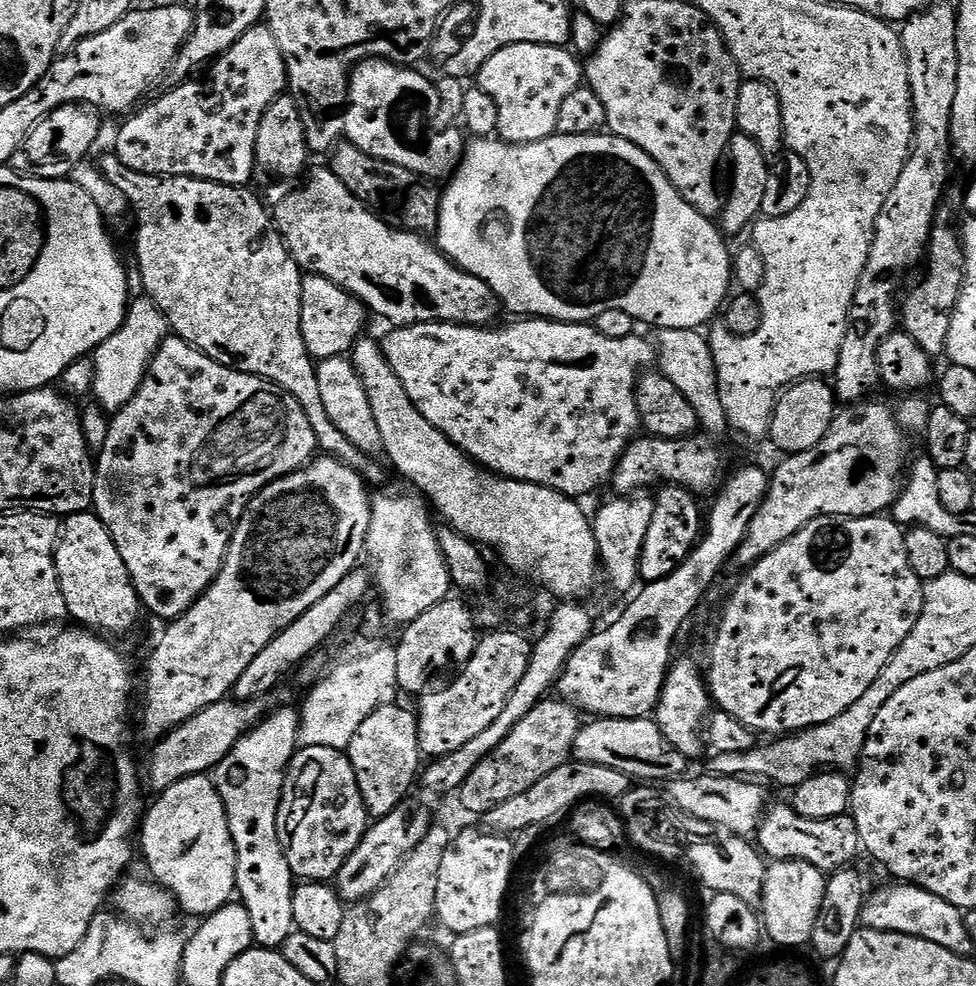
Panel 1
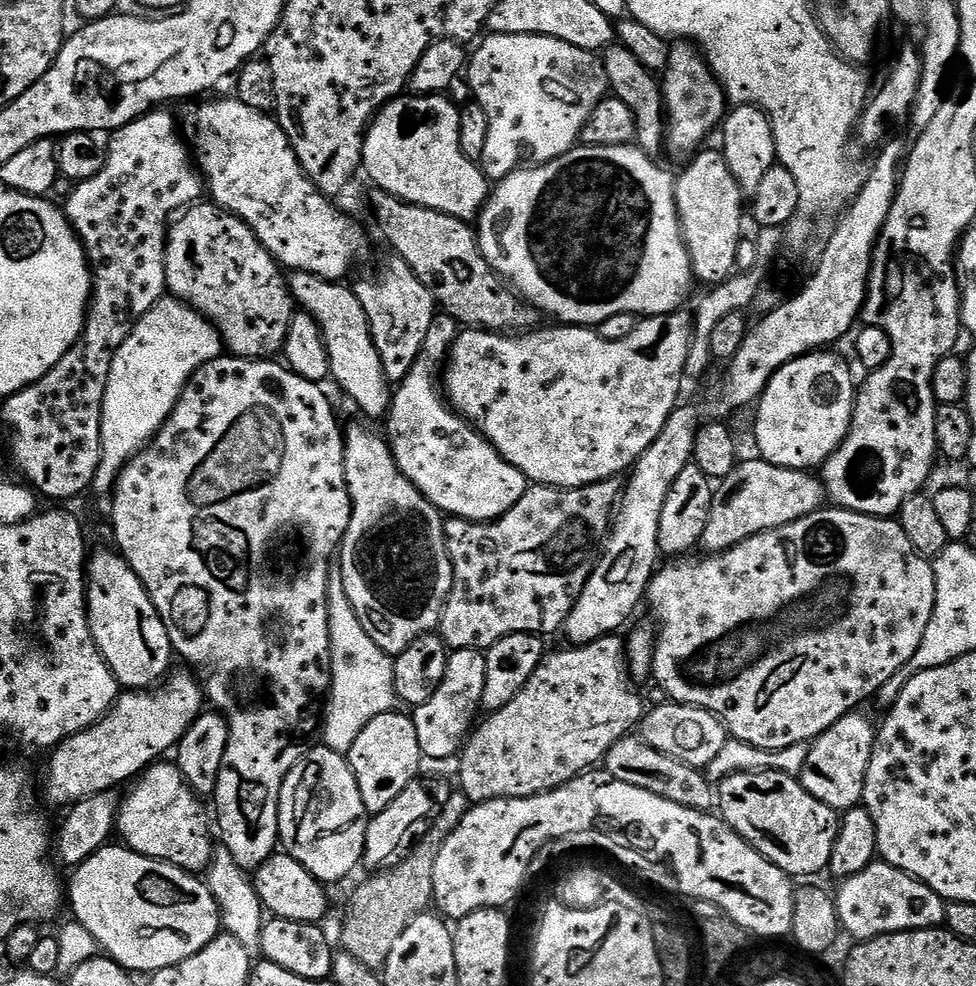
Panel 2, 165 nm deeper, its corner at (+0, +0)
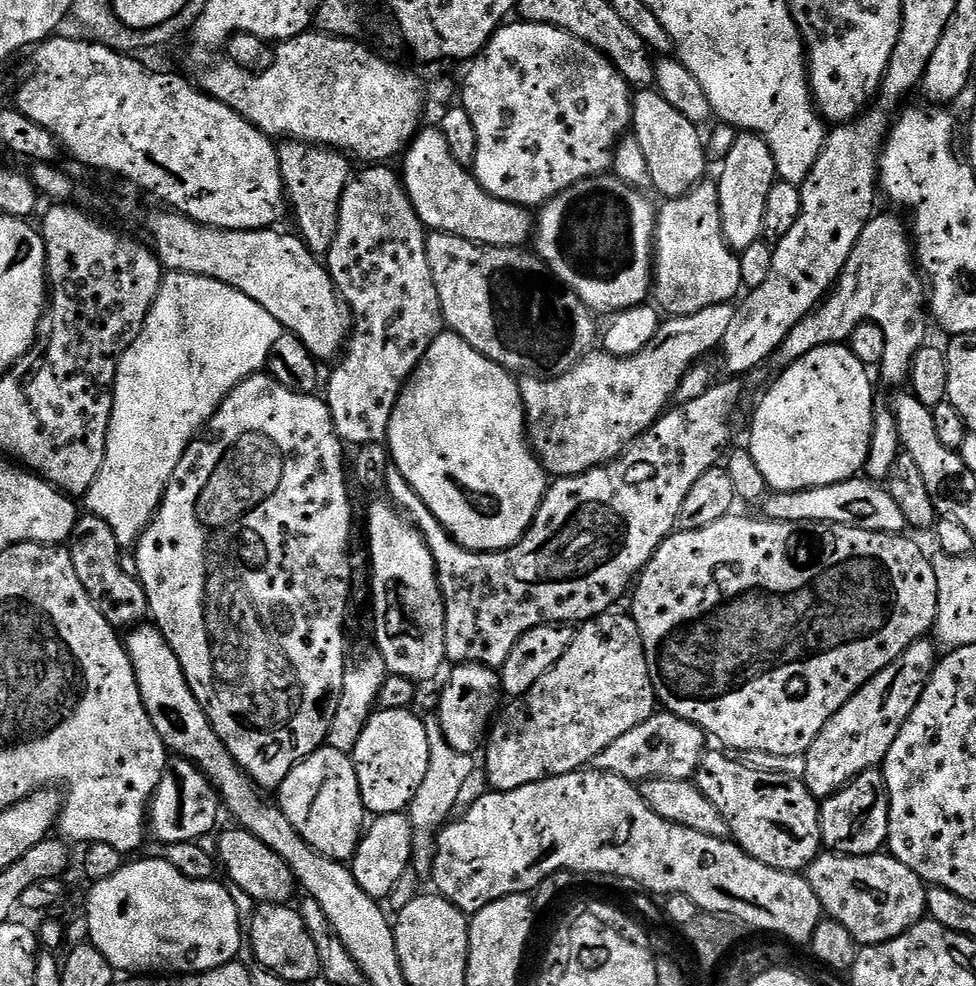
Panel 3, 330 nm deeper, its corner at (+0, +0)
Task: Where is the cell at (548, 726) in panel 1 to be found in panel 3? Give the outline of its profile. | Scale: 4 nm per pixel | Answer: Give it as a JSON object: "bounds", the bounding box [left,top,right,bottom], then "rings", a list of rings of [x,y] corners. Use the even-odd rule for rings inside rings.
{"bounds":[482,610,657,791],"rings":[[[609,610],[592,620],[583,621],[579,625],[580,632],[578,628],[562,658],[558,658],[558,662],[554,662],[554,666],[550,666],[550,670],[546,670],[546,674],[526,690],[526,694],[509,699],[508,705],[503,705],[487,733],[488,745],[485,743],[482,748],[482,769],[491,791],[518,790],[534,782],[587,769],[596,756],[610,746],[610,742],[618,742],[622,734],[630,734],[634,726],[646,722],[657,711],[656,691],[650,682],[638,626],[631,615],[624,613],[623,616],[616,611]]]}

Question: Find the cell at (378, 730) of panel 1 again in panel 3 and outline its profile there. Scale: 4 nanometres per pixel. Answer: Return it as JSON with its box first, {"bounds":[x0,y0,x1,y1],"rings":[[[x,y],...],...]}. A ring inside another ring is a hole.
{"bounds":[350,708,430,816],"rings":[[[407,708],[373,711],[362,730],[362,738],[358,738],[358,746],[354,746],[350,753],[358,774],[362,802],[365,809],[376,816],[404,812],[426,778],[430,766],[430,742],[424,720],[414,713]]]}

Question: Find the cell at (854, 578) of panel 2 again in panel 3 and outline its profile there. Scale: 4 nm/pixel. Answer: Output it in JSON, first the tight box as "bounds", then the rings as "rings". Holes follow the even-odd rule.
{"bounds":[630,514,938,757],"rings":[[[729,514],[718,518],[718,522],[710,522],[710,526],[702,526],[698,530],[676,530],[672,535],[666,537],[660,545],[656,547],[656,553],[648,559],[648,565],[644,567],[638,579],[634,584],[632,596],[632,609],[630,615],[633,622],[638,626],[640,637],[642,638],[642,646],[646,654],[646,666],[650,670],[650,682],[656,691],[657,701],[667,711],[672,712],[678,718],[689,720],[691,724],[700,727],[705,737],[717,740],[725,749],[737,752],[763,752],[765,757],[772,756],[797,756],[803,757],[810,750],[810,746],[814,742],[814,738],[818,738],[818,734],[822,730],[822,726],[826,726],[826,722],[830,722],[830,718],[834,718],[834,714],[838,710],[842,710],[842,706],[846,706],[846,702],[859,688],[866,682],[878,675],[886,666],[890,666],[890,662],[894,662],[907,648],[912,645],[915,640],[923,640],[936,627],[936,615],[938,614],[938,582],[934,578],[934,570],[932,569],[932,561],[912,540],[907,540],[907,535],[897,534],[895,532],[871,532],[870,530],[858,530],[857,528],[848,528],[845,524],[819,524],[818,522],[808,522],[807,524],[799,524],[798,522],[790,522],[789,520],[769,520],[767,518],[759,518],[760,520],[751,520],[748,516],[736,516],[737,514]]]}

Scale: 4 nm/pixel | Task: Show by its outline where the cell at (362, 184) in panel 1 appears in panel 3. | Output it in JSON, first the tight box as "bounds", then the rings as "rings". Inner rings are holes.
{"bounds":[426,231,598,378],"rings":[[[429,231],[428,241],[426,242],[426,256],[430,258],[430,272],[434,274],[434,286],[438,286],[438,302],[442,306],[445,325],[447,325],[451,331],[457,332],[466,342],[470,342],[470,346],[474,346],[474,350],[478,350],[478,354],[490,358],[495,364],[500,364],[503,368],[507,368],[516,374],[551,378],[553,376],[560,376],[563,372],[569,372],[578,361],[593,351],[595,344],[592,343],[594,343],[595,340],[597,343],[598,340],[598,328],[596,332],[597,317],[591,308],[584,305],[582,298],[578,298],[571,290],[564,287],[564,285],[557,280],[556,275],[548,269],[548,265],[536,255],[535,251],[475,244],[466,238],[451,236],[448,232]]]}

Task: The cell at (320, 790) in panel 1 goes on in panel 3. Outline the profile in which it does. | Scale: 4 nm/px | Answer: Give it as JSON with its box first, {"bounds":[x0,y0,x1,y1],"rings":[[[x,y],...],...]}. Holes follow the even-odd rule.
{"bounds":[278,746,366,861],"rings":[[[327,746],[320,748],[307,756],[303,762],[296,764],[294,770],[290,770],[288,777],[280,783],[278,795],[278,806],[286,814],[286,818],[290,818],[290,826],[294,826],[298,834],[302,834],[302,838],[311,848],[331,860],[351,861],[366,827],[366,809],[358,786],[358,774],[349,753],[339,752]]]}

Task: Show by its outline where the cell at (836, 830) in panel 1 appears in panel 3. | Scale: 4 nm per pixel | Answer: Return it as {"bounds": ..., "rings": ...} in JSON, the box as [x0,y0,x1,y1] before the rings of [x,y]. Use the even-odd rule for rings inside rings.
{"bounds":[694,751,822,872],"rings":[[[705,751],[696,767],[694,783],[728,823],[731,839],[747,856],[771,868],[782,872],[807,869],[822,852],[821,801],[810,794],[803,779],[795,780],[784,772],[767,772],[764,766],[747,768],[720,752]]]}

